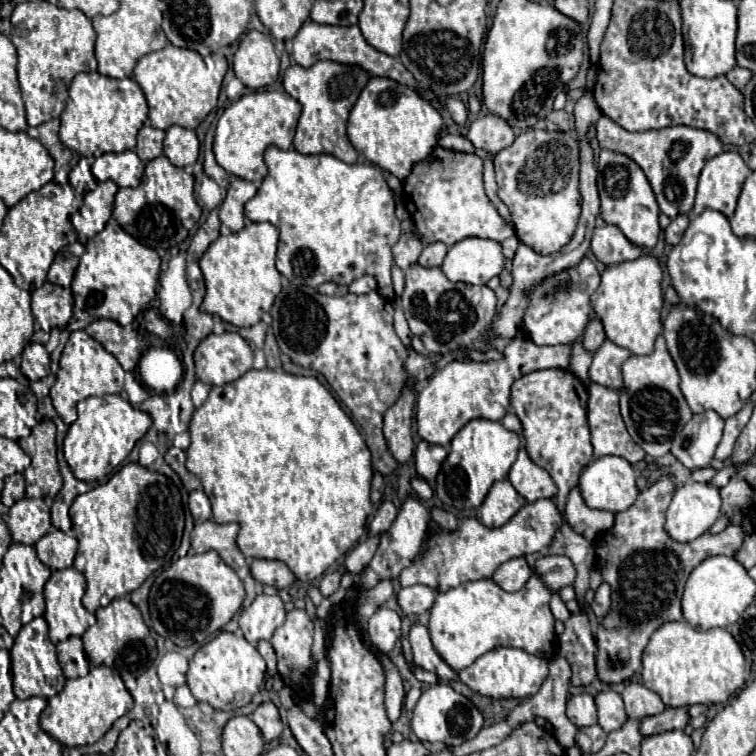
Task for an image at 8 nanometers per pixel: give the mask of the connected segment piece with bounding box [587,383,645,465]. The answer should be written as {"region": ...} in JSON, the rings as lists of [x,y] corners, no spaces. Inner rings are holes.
{"region":[[[591,383],[589,385],[589,403],[587,403],[587,417],[589,417],[589,427],[591,427],[591,443],[593,443],[593,451],[595,457],[603,457],[603,455],[619,455],[623,459],[627,459],[631,465],[639,463],[645,459],[645,451],[629,437],[625,423],[621,419],[619,413],[619,391],[615,389],[607,389],[603,385]]]}

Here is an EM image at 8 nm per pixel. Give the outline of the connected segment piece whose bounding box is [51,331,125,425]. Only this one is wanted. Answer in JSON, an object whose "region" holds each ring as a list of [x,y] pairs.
{"region":[[[73,331],[61,353],[57,381],[51,387],[53,407],[57,409],[59,417],[67,425],[71,425],[77,419],[77,403],[81,399],[93,397],[93,395],[101,397],[107,393],[119,393],[123,375],[125,375],[125,371],[119,365],[119,361],[111,353],[105,353],[105,349],[101,349],[101,345],[97,345],[97,341],[93,341],[93,337],[89,337],[85,331]]]}

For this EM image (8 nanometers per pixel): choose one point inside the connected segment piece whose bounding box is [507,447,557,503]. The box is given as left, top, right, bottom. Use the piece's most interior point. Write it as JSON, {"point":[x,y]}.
{"point":[532,482]}

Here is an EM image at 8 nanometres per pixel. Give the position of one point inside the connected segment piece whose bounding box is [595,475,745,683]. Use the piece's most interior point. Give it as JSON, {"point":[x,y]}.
{"point":[647,570]}

